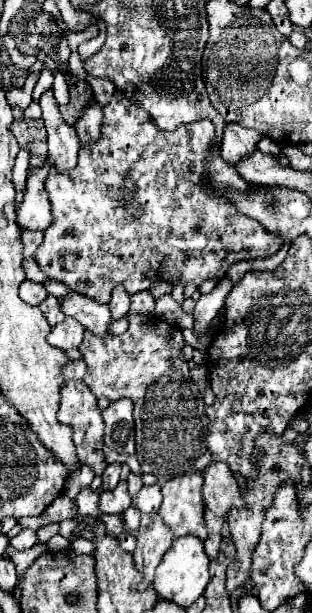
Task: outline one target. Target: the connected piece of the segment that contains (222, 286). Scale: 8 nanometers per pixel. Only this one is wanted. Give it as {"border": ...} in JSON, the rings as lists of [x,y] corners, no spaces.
{"border":[[[222,277],[216,287],[202,295],[194,307],[194,317],[196,317],[196,325],[194,325],[194,331],[206,331],[210,321],[218,315],[218,311],[222,309],[224,305],[224,299],[228,297],[228,293],[232,291],[234,287],[234,281],[230,281],[228,277]]]}

